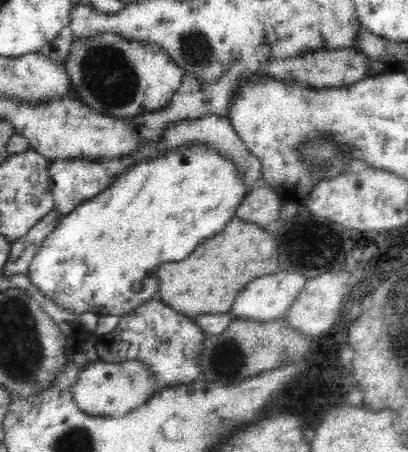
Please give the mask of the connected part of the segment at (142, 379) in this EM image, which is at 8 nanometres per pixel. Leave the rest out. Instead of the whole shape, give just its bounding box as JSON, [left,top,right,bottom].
[71,357,163,417]

